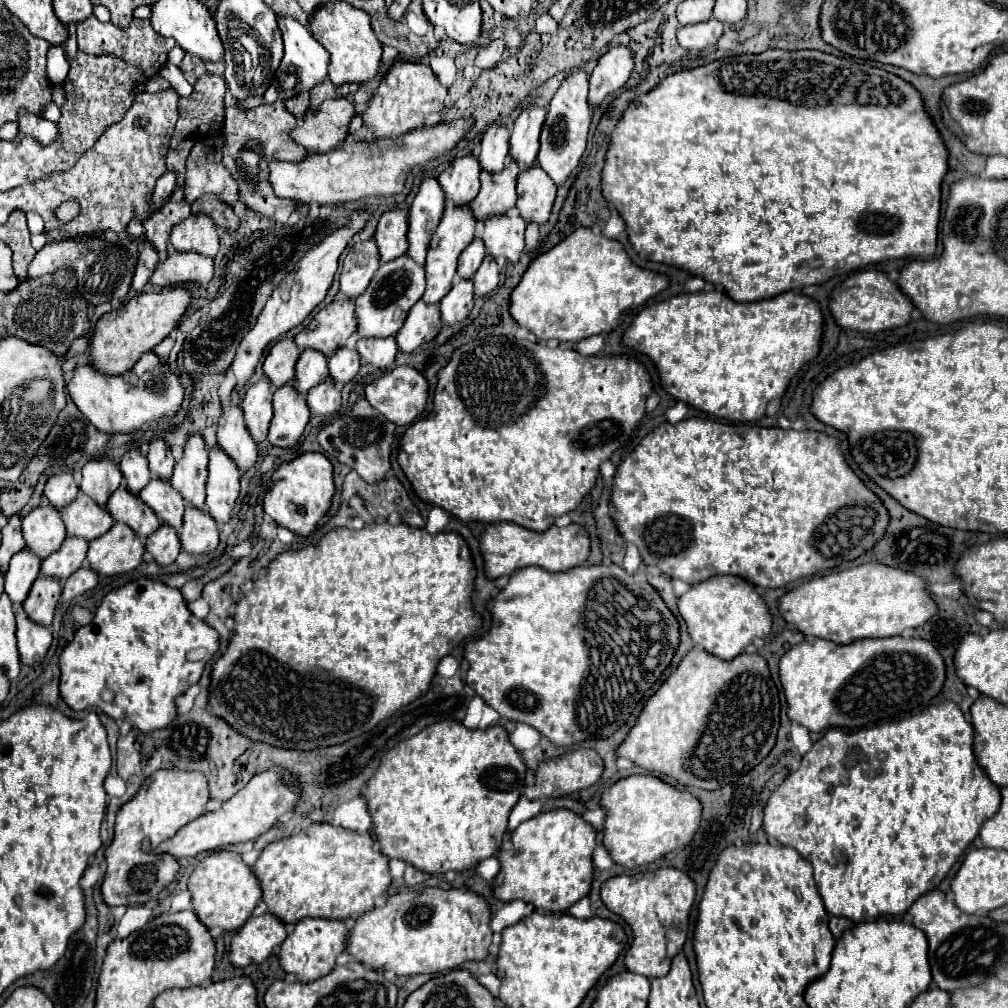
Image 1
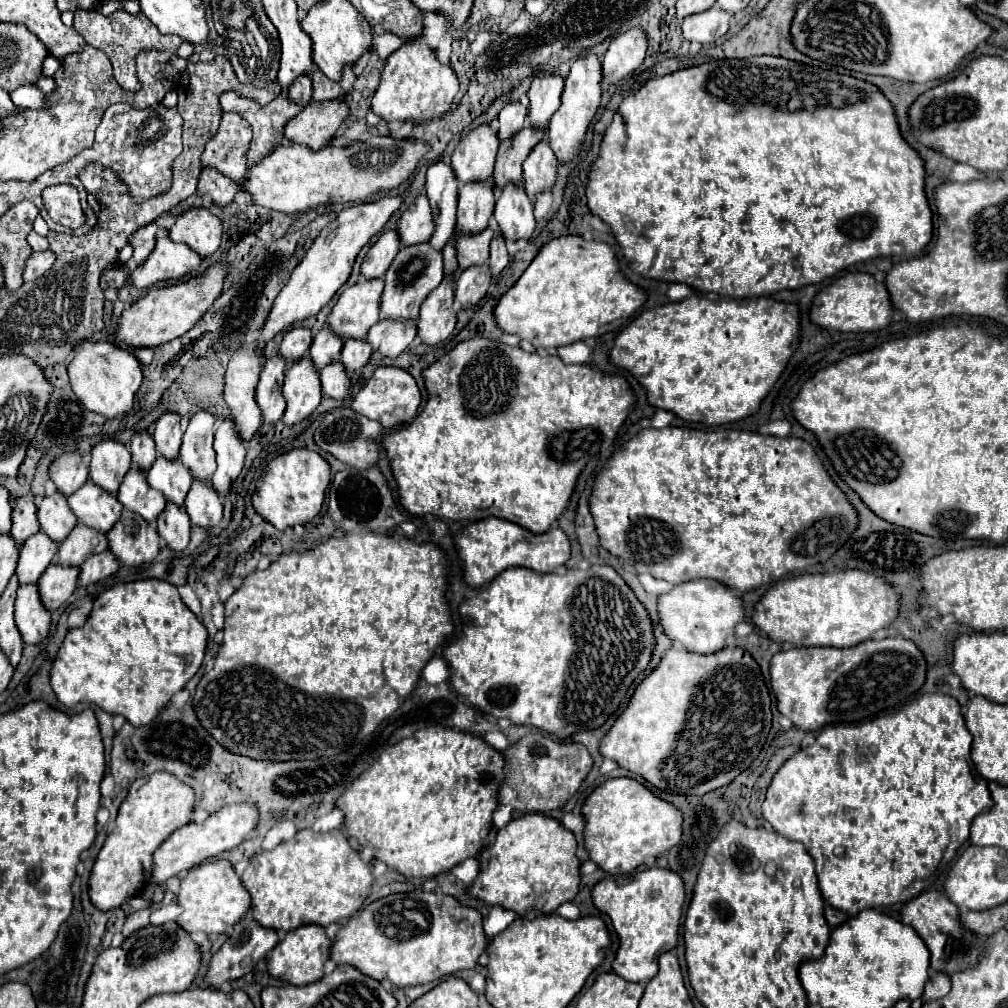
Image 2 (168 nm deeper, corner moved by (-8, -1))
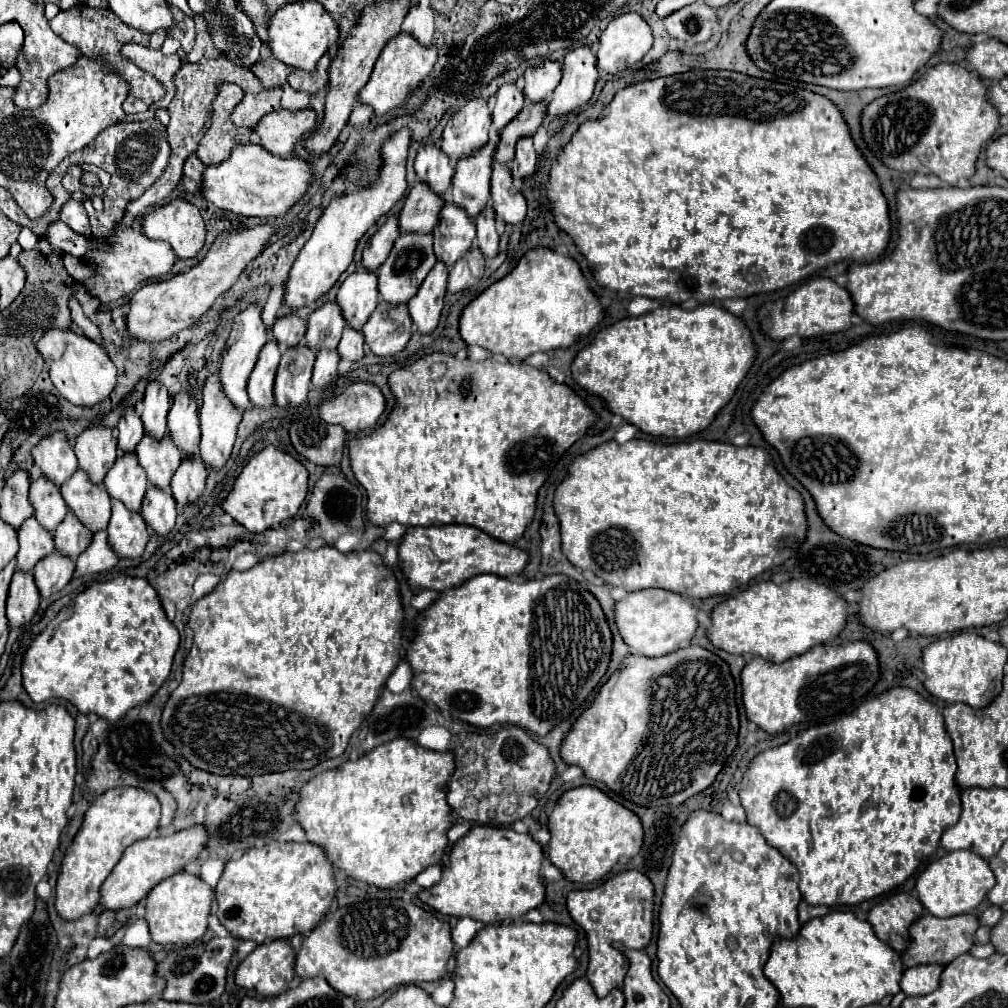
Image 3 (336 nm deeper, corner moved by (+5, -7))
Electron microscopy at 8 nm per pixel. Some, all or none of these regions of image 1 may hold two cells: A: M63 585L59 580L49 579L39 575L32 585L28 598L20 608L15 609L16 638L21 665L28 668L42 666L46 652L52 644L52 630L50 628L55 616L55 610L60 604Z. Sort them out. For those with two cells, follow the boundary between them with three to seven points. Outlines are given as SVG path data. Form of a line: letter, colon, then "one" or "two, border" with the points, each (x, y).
A: two, border (20, 608), (35, 623), (49, 627)

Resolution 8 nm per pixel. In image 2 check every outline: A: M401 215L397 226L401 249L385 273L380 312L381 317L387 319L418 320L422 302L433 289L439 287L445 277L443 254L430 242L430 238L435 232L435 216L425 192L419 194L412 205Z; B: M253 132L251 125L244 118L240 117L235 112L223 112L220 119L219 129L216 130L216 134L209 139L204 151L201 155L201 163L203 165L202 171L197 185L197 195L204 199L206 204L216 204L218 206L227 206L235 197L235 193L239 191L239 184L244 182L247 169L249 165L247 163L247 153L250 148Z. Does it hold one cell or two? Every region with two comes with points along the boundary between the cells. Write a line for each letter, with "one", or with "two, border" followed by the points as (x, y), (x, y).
A: two, border (429, 242), (425, 240), (401, 246)
B: two, border (203, 167), (210, 165), (238, 184)

